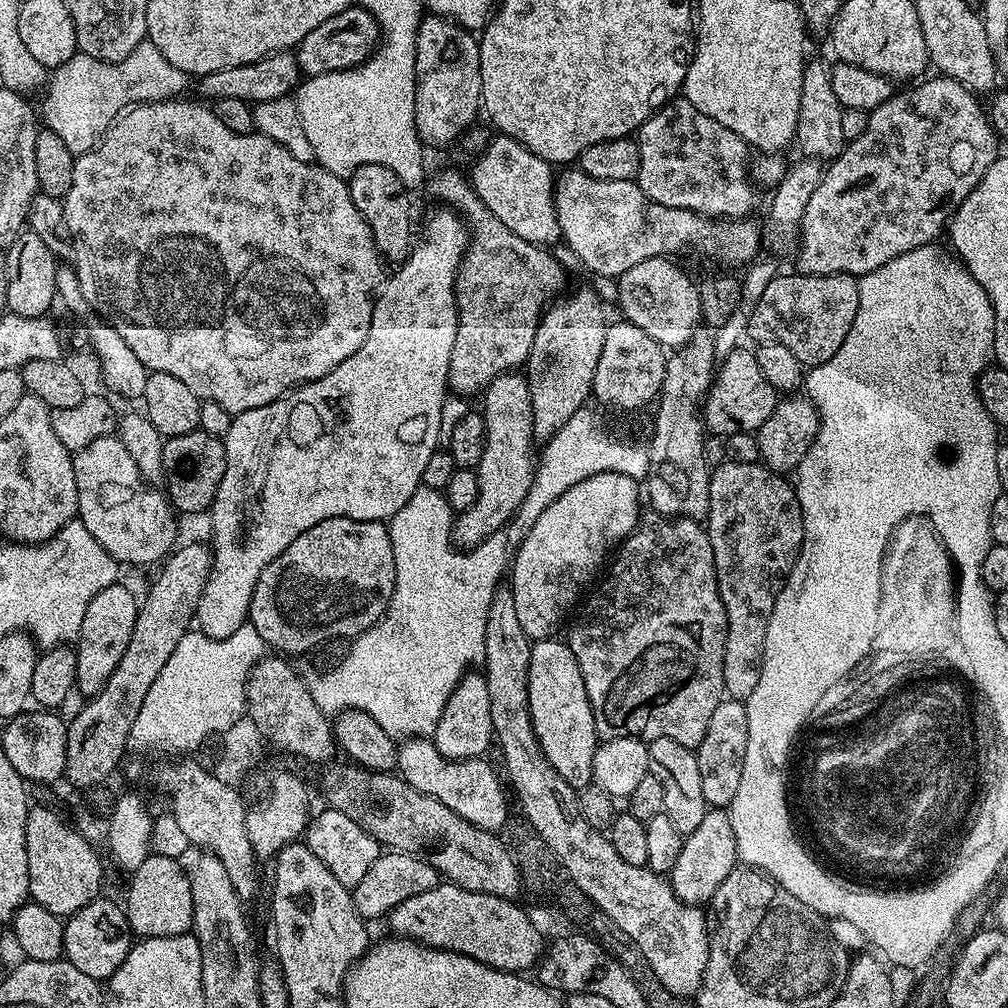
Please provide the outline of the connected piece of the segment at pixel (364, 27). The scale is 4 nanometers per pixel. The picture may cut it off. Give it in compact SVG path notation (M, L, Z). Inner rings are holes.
M353 6L334 14L334 18L326 18L322 26L314 26L314 30L302 38L294 51L300 71L305 77L321 76L358 66L376 51L379 42L380 27L376 19L366 9Z

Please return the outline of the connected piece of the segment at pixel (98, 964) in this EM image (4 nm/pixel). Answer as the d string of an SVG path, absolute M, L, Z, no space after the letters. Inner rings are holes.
M97 898L91 900L82 910L73 912L64 920L64 955L63 959L69 960L82 974L90 974L90 978L107 982L126 962L126 954L130 954L134 943L134 933L128 925L125 909L115 904L112 900Z

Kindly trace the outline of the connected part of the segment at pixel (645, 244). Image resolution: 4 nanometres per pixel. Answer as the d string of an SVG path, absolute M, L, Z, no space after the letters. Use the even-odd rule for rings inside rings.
M568 166L563 169L564 173L556 176L556 213L558 214L558 226L560 227L560 237L563 243L568 243L568 248L593 272L596 276L612 276L619 278L622 274L626 274L626 270L630 270L630 266L638 266L638 262L646 262L646 258L658 258L659 256L668 256L674 254L672 252L697 252L700 256L713 256L716 260L721 260L724 264L740 264L747 266L755 260L762 245L762 228L759 223L755 224L755 219L745 218L742 220L718 220L706 216L699 216L690 210L674 210L662 206L658 202L654 202L650 198L646 198L646 194L642 194L640 185L635 180L623 180L622 182L610 182L606 178L590 178L585 172L581 172L579 167Z

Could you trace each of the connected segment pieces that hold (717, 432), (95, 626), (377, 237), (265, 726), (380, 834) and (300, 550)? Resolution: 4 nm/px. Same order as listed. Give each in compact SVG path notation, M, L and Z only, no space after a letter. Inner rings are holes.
M736 347L730 355L719 361L711 387L704 397L702 419L705 429L711 435L733 438L739 432L755 434L762 422L774 414L777 390L770 386L770 382L766 382L762 370L758 370L755 351L747 352L745 348Z
M123 582L106 586L99 594L94 594L90 606L86 606L86 615L82 617L82 630L74 644L76 653L76 688L84 698L96 696L102 686L114 674L126 646L130 646L130 634L134 634L134 622L138 596L135 596Z
M367 164L358 166L346 180L350 190L350 198L354 198L354 206L358 206L358 214L366 218L366 226L370 226L370 234L374 238L376 248L381 257L392 266L403 264L404 259L412 253L414 235L412 236L412 204L408 201L409 189L402 186L398 174L394 170L386 170L386 166Z
M268 654L250 670L246 682L246 716L253 720L269 745L277 744L282 751L300 760L323 765L338 752L336 738L332 735L332 720L320 709L318 702L314 702L312 688L304 685L299 674L287 663L291 664L279 655Z
M328 762L319 769L320 792L324 795L324 804L329 808L346 814L346 818L354 818L374 837L381 846L393 852L411 852L414 856L421 856L436 872L449 884L456 884L462 890L494 894L507 900L519 897L522 881L520 866L515 855L504 849L504 844L497 833L487 832L454 814L450 806L442 806L438 798L430 798L430 794L422 794L422 790L414 790L404 781L404 777L392 772L370 772L367 768L351 762L336 764Z
M345 516L326 518L318 522L318 526L310 526L310 530L298 534L298 538L294 538L294 542L290 542L290 546L286 546L286 550L282 550L282 554L278 554L262 574L258 574L258 582L250 598L248 620L269 649L293 658L327 640L340 640L343 636L355 638L374 626L388 609L395 585L394 546L390 546L385 521L355 520Z

